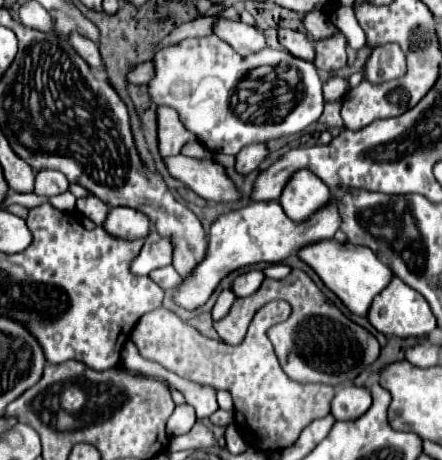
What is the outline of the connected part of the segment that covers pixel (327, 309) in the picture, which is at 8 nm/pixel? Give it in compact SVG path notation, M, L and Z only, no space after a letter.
M292 269L290 275L280 281L264 279L254 295L244 299L238 297L226 319L214 321L216 333L228 345L242 343L254 313L274 299L284 299L292 307L290 317L284 323L272 327L272 345L276 349L284 373L292 381L324 383L332 387L350 385L370 363L378 359L380 345L376 337L364 327L350 321L334 303L324 297L324 293L314 285L314 281L300 269Z

